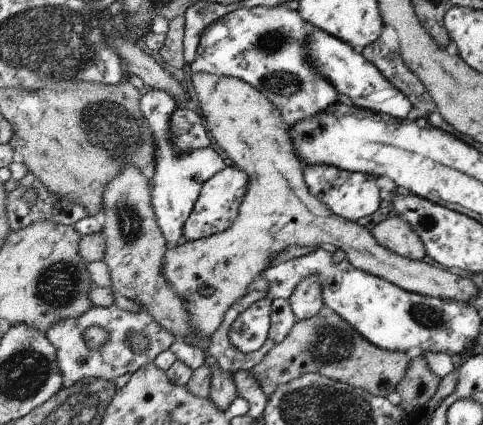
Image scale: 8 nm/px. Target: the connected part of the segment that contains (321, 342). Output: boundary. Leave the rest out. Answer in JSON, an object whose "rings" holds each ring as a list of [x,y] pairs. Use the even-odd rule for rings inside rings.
{"rings":[[[323,306],[318,314],[306,320],[296,321],[288,336],[280,344],[275,344],[249,373],[254,376],[254,380],[258,380],[266,398],[270,398],[278,386],[292,382],[294,378],[306,373],[321,374],[365,390],[374,396],[393,398],[398,382],[408,370],[412,355],[407,352],[384,350],[370,344],[339,314]]]}

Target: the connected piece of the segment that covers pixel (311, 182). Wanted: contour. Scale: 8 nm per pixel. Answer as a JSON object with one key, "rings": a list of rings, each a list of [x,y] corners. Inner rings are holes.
{"rings":[[[312,165],[304,173],[304,180],[309,191],[317,196],[330,210],[343,219],[357,222],[369,216],[380,207],[383,192],[376,186],[377,176],[350,172],[335,166]]]}

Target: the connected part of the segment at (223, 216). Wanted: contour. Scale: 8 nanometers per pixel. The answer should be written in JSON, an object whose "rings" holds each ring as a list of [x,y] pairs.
{"rings":[[[224,167],[202,185],[200,196],[194,204],[190,216],[182,228],[183,240],[193,241],[214,236],[216,232],[226,232],[238,220],[238,210],[242,198],[248,190],[248,174],[238,167]]]}

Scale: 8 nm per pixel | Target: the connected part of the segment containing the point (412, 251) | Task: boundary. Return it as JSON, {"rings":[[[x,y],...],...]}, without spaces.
{"rings":[[[393,213],[386,220],[376,224],[372,236],[383,247],[412,260],[422,260],[427,254],[424,244],[409,222]]]}

